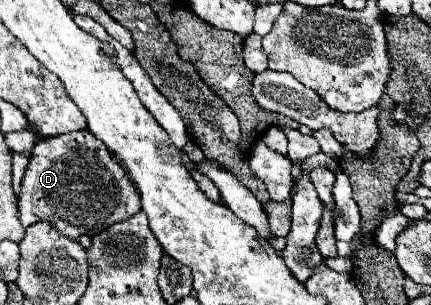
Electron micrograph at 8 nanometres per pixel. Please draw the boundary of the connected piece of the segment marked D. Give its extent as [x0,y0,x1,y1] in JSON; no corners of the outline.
[19,130,141,240]

